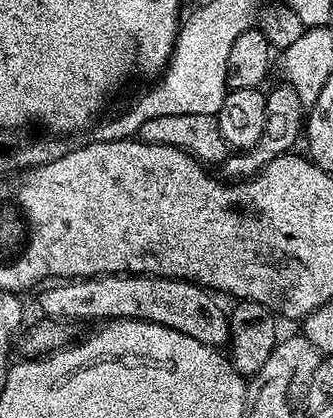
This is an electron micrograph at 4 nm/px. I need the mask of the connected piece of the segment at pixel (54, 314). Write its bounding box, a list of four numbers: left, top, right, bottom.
[37,275,229,348]

